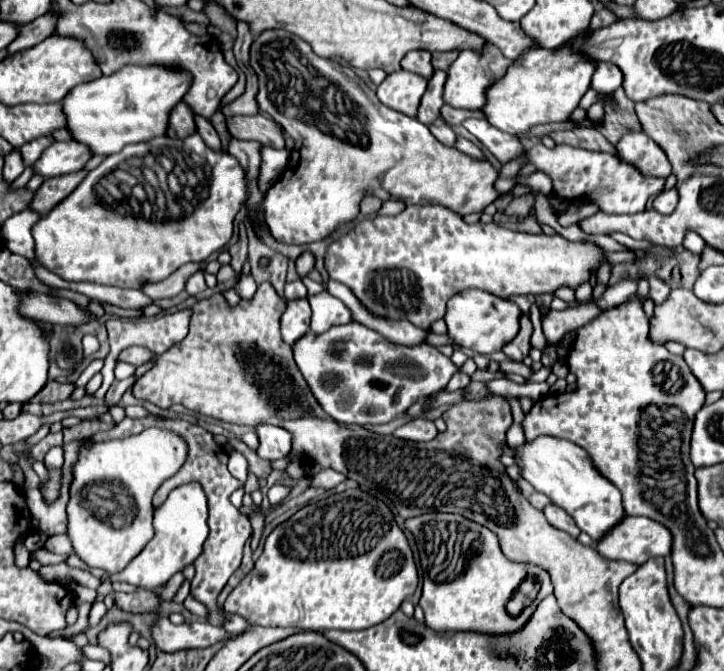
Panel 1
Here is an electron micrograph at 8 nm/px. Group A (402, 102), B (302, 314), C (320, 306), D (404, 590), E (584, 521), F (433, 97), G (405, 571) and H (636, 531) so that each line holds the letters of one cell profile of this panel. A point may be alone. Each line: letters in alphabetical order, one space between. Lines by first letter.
A
B
C
D G
E
F
H

